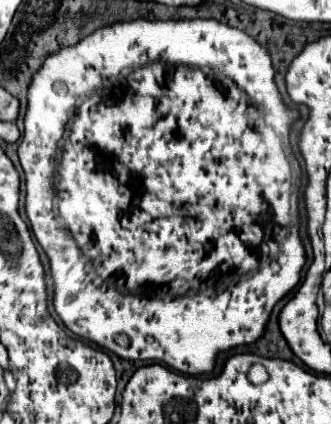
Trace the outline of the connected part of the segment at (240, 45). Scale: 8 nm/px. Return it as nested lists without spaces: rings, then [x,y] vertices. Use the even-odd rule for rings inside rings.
[[[138,18],[110,24],[108,28],[100,28],[86,36],[80,40],[80,44],[60,48],[60,52],[52,52],[52,56],[44,58],[44,64],[36,70],[36,76],[32,76],[28,86],[24,136],[18,146],[18,158],[26,178],[26,216],[38,244],[50,262],[50,276],[54,282],[54,308],[64,326],[74,336],[90,340],[124,360],[156,360],[176,372],[198,376],[210,374],[214,370],[218,354],[236,346],[254,344],[266,332],[274,306],[298,286],[300,272],[306,264],[299,216],[302,170],[290,143],[290,128],[300,120],[300,112],[284,104],[274,74],[272,54],[266,46],[258,44],[258,40],[246,32],[222,24],[214,18]],[[90,80],[92,84],[100,84],[96,92],[90,92]],[[56,196],[60,220],[52,210]],[[120,332],[130,336],[128,352],[114,344],[114,336]]]

